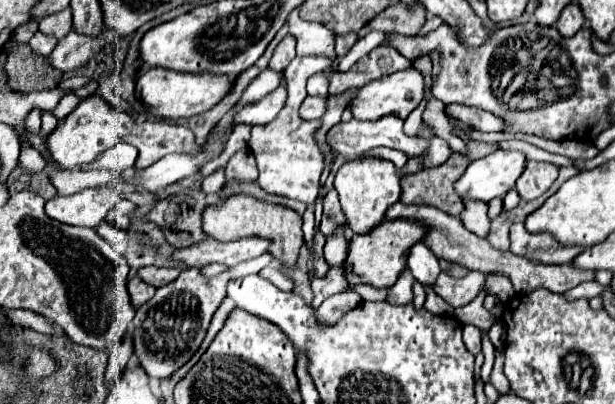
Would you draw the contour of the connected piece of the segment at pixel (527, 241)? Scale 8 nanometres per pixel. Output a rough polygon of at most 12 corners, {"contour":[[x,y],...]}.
{"contour":[[511,227],[511,251],[541,263],[571,263],[585,247]]}

